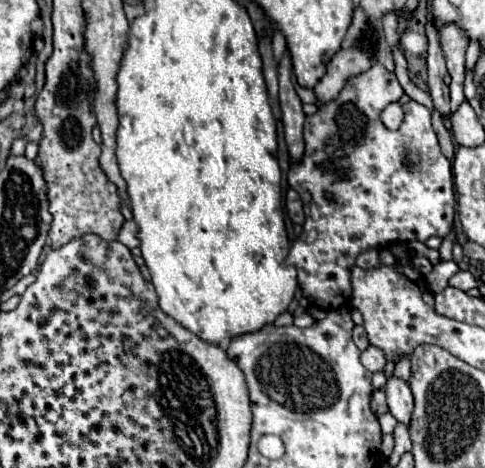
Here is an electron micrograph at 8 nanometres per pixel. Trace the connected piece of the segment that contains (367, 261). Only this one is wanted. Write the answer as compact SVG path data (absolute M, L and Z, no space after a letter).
M367 249L367 251L363 251L363 253L357 257L357 265L359 265L359 267L363 267L363 269L377 267L377 265L379 265L377 249Z

